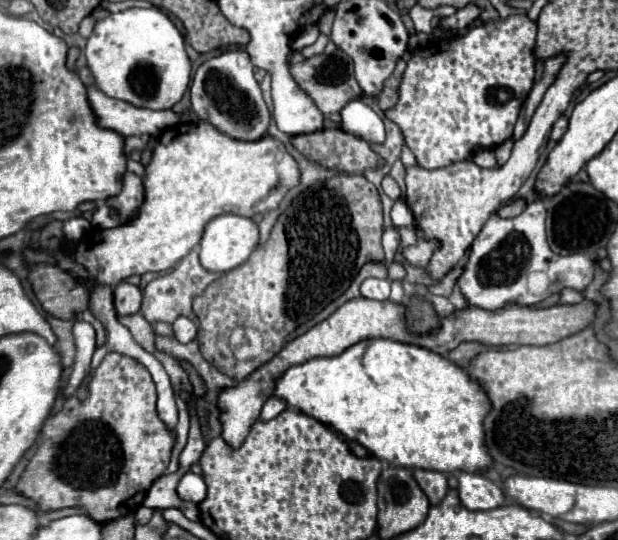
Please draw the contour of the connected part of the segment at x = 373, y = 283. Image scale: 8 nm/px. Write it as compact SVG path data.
M366 278L360 286L360 292L364 298L372 298L372 300L388 300L390 296L390 284L392 284L392 278L384 278L384 280L378 280L378 278Z

